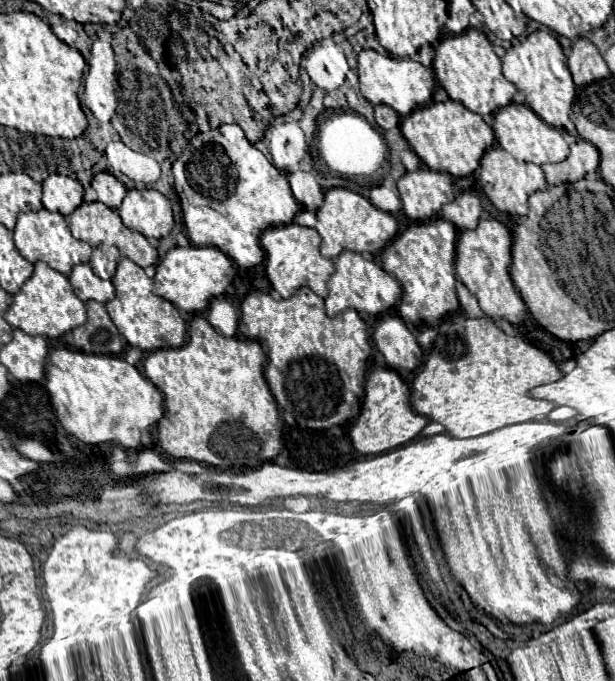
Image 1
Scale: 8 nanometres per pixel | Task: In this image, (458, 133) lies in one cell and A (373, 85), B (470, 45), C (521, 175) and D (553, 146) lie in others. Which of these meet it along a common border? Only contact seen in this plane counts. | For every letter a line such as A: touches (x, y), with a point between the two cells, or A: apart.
A: touches (417, 108)
B: touches (467, 107)
C: touches (482, 156)
D: touches (493, 133)

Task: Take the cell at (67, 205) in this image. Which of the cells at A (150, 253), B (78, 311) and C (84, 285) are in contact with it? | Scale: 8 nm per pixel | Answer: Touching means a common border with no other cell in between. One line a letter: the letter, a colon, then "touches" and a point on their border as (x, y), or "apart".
A: touches (74, 210)
B: apart
C: apart

